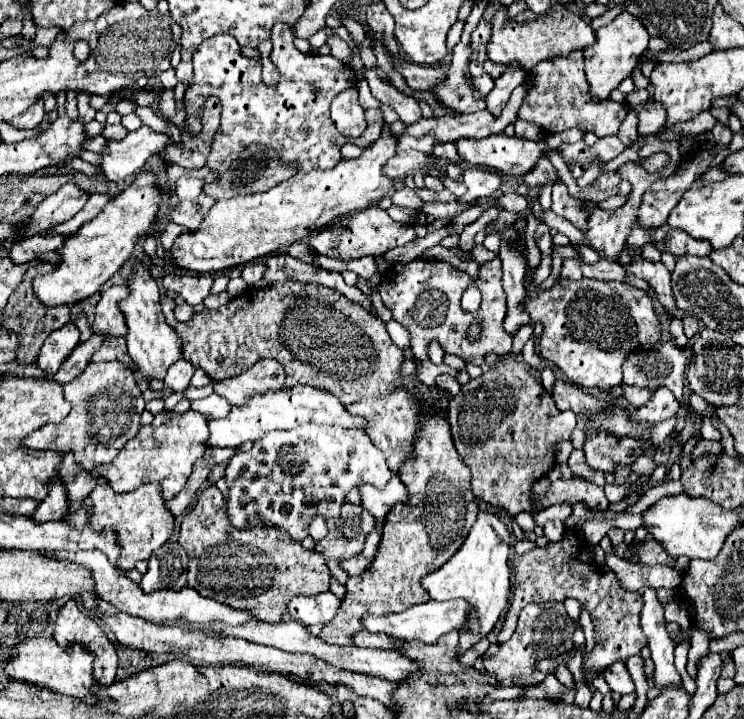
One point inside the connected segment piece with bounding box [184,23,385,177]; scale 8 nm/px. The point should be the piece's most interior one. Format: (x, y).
(299, 106)

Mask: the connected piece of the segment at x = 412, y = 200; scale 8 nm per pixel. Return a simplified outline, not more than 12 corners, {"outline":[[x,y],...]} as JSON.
{"outline":[[408,187],[396,191],[394,205],[418,211],[422,199]]}

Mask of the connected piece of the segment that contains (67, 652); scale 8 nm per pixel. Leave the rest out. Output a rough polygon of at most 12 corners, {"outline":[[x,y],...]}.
{"outline":[[26,639],[12,651],[14,679],[82,699],[94,653]]}

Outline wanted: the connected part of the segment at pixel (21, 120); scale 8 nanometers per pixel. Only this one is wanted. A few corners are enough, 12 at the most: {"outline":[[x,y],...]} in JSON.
{"outline":[[42,99],[8,121],[16,129],[34,129],[46,115]]}

